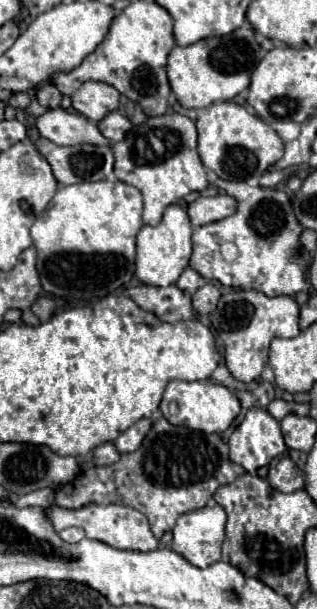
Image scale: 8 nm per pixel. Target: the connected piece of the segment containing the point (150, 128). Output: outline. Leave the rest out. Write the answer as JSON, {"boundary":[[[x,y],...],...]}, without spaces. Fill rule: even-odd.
{"boundary":[[[151,116],[143,124],[133,126],[121,142],[111,146],[111,150],[115,156],[115,176],[125,184],[135,186],[143,194],[145,224],[159,224],[163,210],[169,204],[175,204],[189,192],[203,192],[209,186],[205,166],[197,154],[195,122],[187,116]]]}

